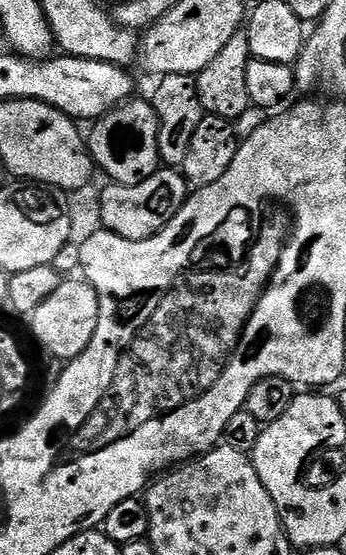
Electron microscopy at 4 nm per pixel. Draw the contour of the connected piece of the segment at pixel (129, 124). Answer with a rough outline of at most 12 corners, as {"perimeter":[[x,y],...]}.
{"perimeter":[[154,103],[94,121],[91,159],[117,184],[161,167]]}

